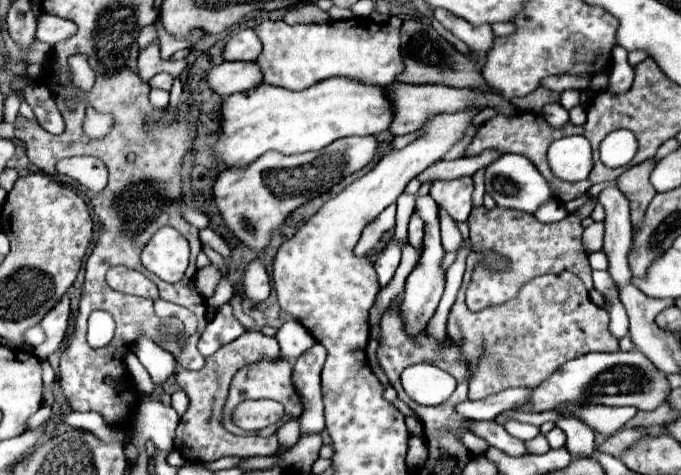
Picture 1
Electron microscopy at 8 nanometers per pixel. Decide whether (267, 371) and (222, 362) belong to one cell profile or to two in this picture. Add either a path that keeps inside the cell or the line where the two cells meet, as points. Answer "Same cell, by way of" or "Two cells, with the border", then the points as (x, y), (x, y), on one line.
Two cells, with the border (251, 434), (237, 436), (230, 433), (224, 427), (223, 410), (229, 395), (232, 379), (245, 366), (262, 361), (281, 361), (284, 359)

